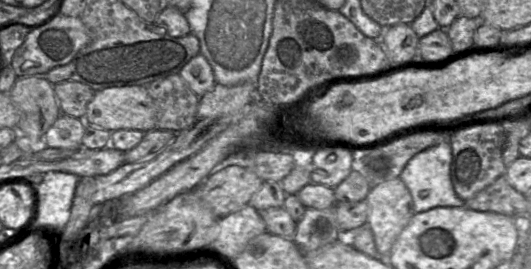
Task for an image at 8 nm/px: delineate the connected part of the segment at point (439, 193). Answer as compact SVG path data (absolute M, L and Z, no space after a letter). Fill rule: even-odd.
M442 142L430 147L408 161L400 179L408 188L414 205L414 214L428 211L436 207L464 207L465 201L454 191L450 166L452 161L452 148L450 142Z

